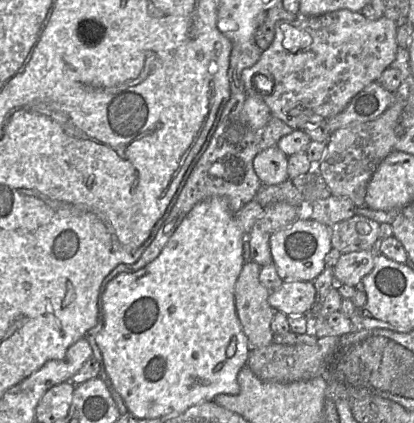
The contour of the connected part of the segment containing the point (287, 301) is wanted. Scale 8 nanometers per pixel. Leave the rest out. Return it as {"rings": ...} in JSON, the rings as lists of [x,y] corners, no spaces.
{"rings":[[[311,281],[283,282],[281,287],[269,294],[269,304],[277,312],[287,316],[304,316],[310,312],[316,296]]]}

